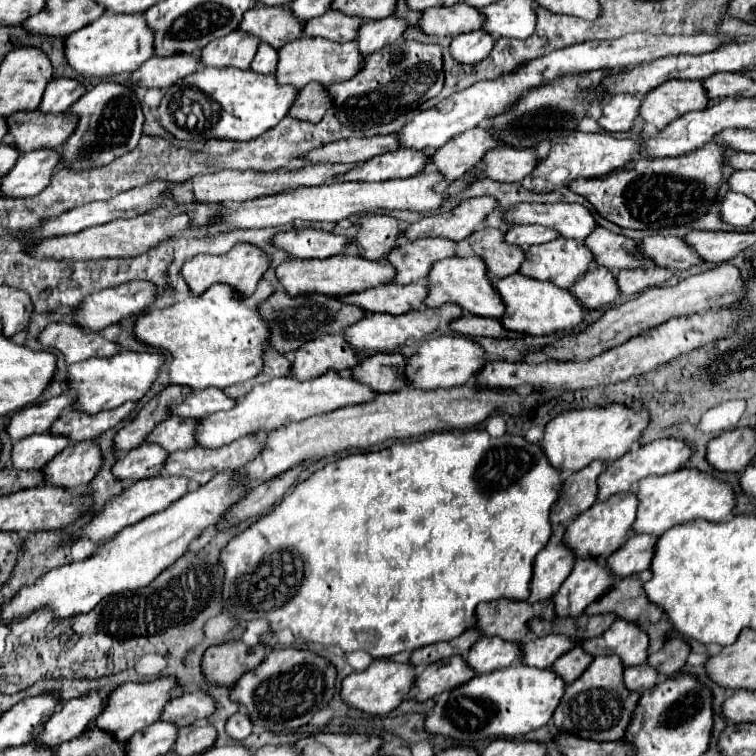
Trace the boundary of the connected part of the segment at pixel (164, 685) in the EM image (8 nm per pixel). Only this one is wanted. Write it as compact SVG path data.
M164 675L164 677L158 677L154 681L146 681L146 683L124 683L110 695L106 709L102 711L102 715L94 723L104 731L110 729L110 733L118 741L128 741L134 733L160 721L162 709L172 699L170 695L172 695L172 689L176 689L176 687L178 687L178 679L172 675Z

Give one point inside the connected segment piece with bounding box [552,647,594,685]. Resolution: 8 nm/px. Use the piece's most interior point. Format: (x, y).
(571, 665)

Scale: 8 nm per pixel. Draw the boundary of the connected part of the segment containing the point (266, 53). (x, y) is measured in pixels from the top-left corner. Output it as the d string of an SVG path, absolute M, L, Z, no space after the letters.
M260 41L258 53L252 61L252 71L268 75L268 73L274 73L276 63L278 63L278 51L274 47L270 47L266 41Z

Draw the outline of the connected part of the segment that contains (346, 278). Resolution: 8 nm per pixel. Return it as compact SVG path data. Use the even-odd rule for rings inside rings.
M356 253L332 255L326 259L288 259L276 267L276 277L290 297L302 293L320 293L320 295L350 295L358 291L366 291L388 283L394 277L394 267L388 261L368 261Z

